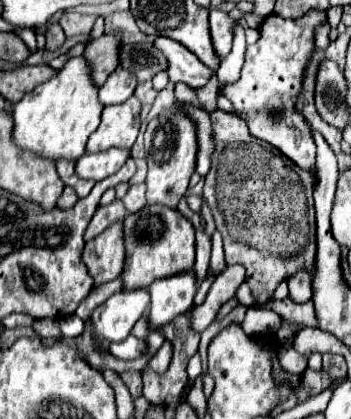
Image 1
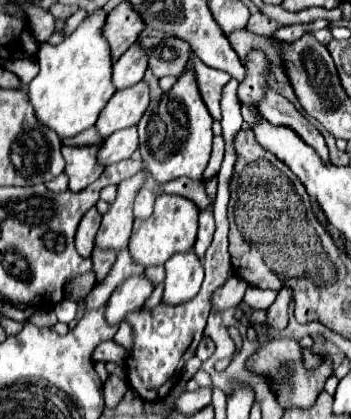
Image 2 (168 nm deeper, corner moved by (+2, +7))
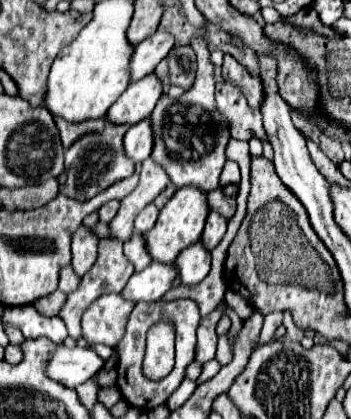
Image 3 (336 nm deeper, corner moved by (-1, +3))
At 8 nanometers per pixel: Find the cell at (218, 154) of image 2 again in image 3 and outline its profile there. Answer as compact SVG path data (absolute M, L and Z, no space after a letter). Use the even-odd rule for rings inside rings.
M227 160L227 164L223 166L223 172L219 176L219 186L227 186L227 184L235 184L239 182L239 164L233 160Z

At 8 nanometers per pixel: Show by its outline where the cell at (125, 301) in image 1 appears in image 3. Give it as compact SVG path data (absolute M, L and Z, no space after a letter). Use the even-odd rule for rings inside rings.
M151 262L145 270L135 272L129 278L121 296L125 300L131 300L133 304L155 302L171 288L171 282L175 280L175 276L177 276L177 272L175 272L173 264Z

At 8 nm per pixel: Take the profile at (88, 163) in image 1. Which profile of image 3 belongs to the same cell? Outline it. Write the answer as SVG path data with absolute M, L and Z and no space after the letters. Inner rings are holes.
M149 118L133 124L127 130L123 138L123 148L125 148L125 156L133 162L143 162L145 158L149 158L151 148L153 148L153 134L151 134Z

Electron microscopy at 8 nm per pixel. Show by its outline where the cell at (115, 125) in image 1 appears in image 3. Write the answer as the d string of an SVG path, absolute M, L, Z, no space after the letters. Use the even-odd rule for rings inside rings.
M155 74L145 76L139 82L133 82L127 86L127 90L119 96L119 100L109 108L107 122L121 126L133 126L135 122L141 122L151 116L157 100L161 96L161 82Z

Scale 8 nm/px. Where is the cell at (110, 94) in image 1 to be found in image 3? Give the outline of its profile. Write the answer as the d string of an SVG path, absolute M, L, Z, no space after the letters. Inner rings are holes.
M155 32L153 36L145 38L133 52L129 62L129 82L137 82L151 74L155 66L167 56L167 52L173 48L175 40L167 32Z

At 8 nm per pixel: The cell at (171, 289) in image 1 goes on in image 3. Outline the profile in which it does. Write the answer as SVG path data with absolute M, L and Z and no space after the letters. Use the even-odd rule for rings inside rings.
M197 242L197 244L193 244L187 250L183 250L177 256L175 268L179 272L179 278L181 278L181 284L183 286L197 286L209 274L211 256L203 248L203 244Z

